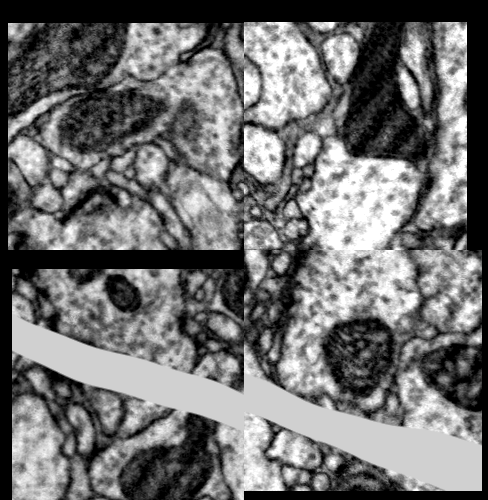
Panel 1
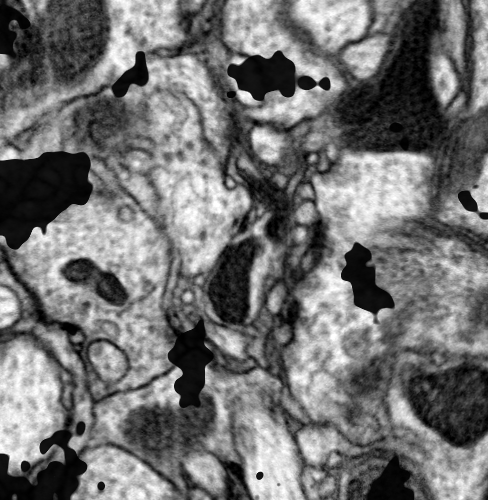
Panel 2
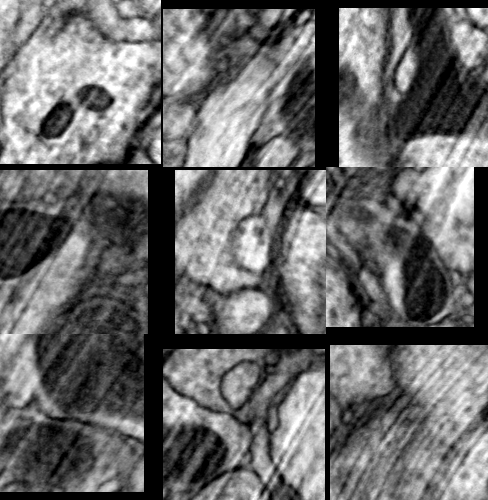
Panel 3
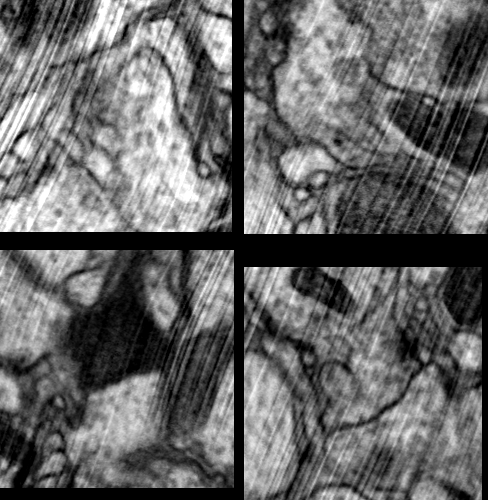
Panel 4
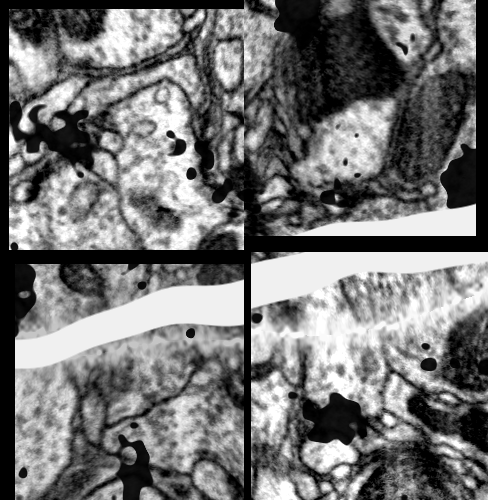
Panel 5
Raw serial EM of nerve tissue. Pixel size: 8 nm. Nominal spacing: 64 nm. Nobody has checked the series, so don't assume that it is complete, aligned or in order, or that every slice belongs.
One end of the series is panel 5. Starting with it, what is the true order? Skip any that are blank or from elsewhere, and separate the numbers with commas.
5, 4, 2, 3, 1

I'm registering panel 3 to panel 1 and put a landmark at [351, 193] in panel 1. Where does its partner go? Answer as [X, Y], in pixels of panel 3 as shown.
[452, 359]

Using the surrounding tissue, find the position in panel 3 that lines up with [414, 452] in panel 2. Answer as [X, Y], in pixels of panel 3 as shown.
[57, 282]

